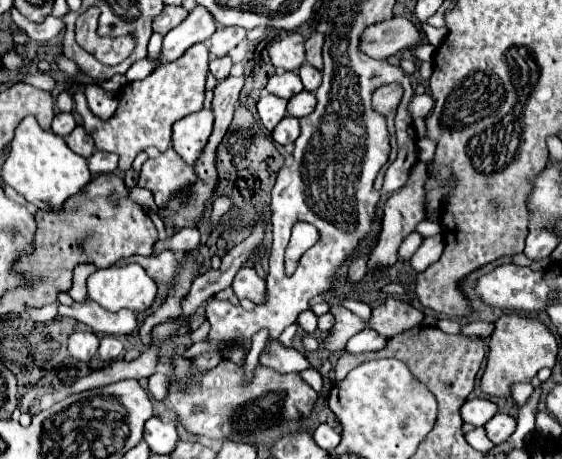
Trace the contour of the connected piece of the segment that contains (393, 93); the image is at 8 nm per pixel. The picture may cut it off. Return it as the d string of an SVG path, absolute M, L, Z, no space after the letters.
M396 83L385 85L385 87L377 89L375 95L373 95L373 107L375 107L379 113L385 115L391 145L389 159L383 166L383 169L381 169L381 173L377 175L377 179L375 179L375 189L381 189L381 187L383 187L383 175L385 175L385 169L388 169L390 164L392 164L397 157L398 147L394 119L395 113L397 113L397 107L399 107L399 103L401 103L401 97L403 97L403 89L401 88L401 85Z

